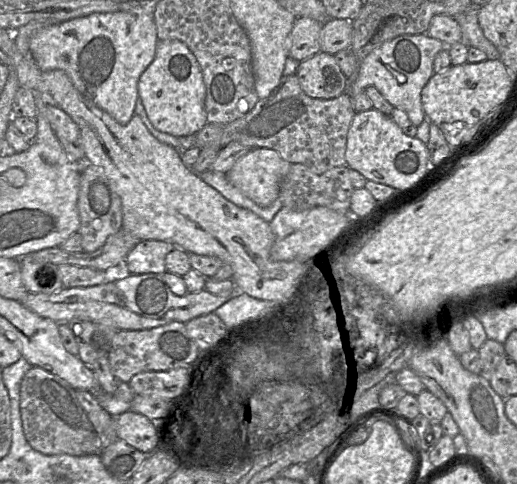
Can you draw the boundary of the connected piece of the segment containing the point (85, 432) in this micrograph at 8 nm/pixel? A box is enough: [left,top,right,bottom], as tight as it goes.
[20,366,102,455]

